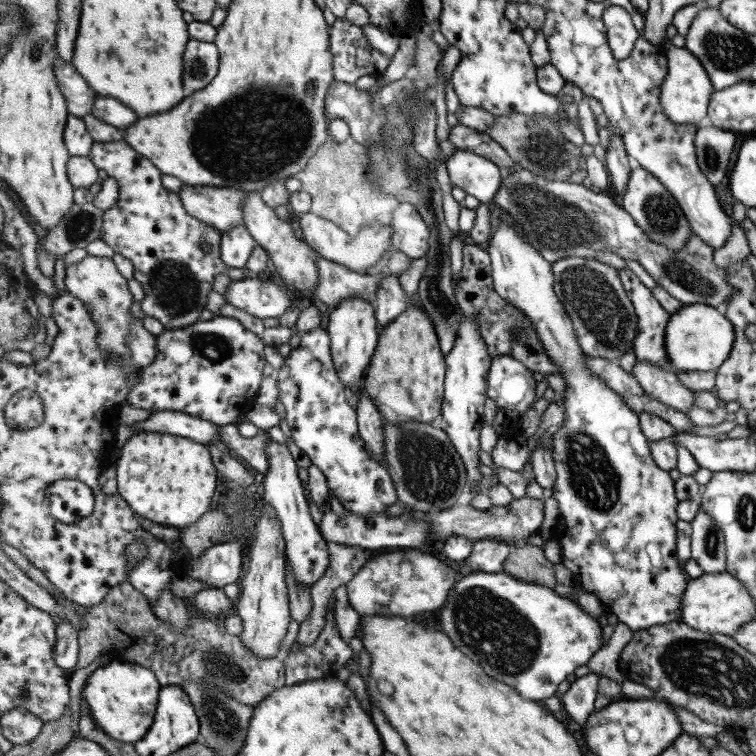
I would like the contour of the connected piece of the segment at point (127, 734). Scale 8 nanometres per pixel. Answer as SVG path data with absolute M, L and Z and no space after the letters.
M116 657L89 675L82 694L89 703L95 722L106 730L109 736L118 741L135 744L146 737L155 722L161 689L162 683L154 670Z

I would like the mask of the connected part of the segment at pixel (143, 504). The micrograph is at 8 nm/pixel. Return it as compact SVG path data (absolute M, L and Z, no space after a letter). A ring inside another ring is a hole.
M137 432L119 458L117 492L131 508L157 524L183 529L202 520L217 492L217 468L207 445L163 432Z

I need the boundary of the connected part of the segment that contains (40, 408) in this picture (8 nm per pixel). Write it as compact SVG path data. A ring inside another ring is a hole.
M17 391L5 407L5 422L15 430L41 426L45 420L45 405L40 394Z

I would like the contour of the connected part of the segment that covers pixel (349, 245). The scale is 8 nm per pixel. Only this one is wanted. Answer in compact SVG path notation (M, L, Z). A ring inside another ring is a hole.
M302 213L298 218L300 228L302 230L302 238L308 242L320 256L327 258L327 260L335 261L350 268L351 270L358 271L367 270L374 271L375 262L383 256L385 250L392 251L391 235L393 234L392 221L384 224L384 222L374 222L371 226L367 226L357 236L351 236L341 226L335 224L312 213Z

